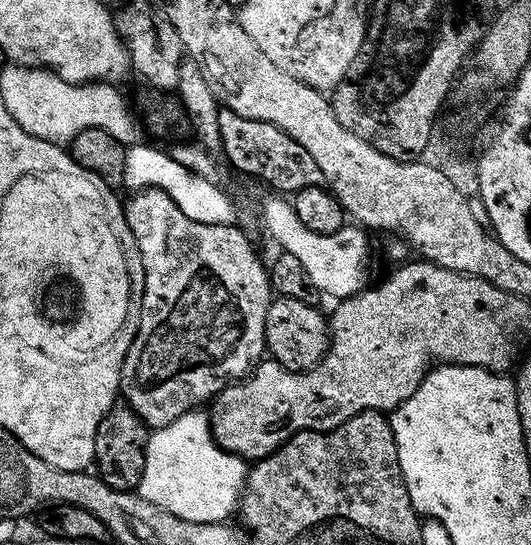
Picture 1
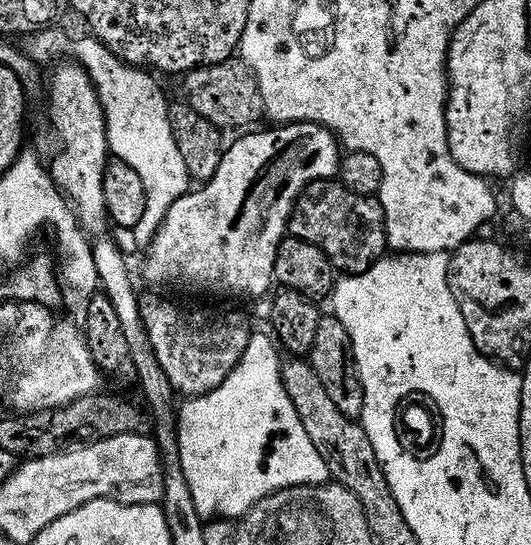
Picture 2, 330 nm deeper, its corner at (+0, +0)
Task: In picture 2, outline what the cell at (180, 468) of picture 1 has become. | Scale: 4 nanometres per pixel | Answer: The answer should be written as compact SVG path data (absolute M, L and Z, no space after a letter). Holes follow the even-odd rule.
M253 331L249 335L242 358L218 387L204 396L185 399L178 408L176 437L180 469L186 478L186 486L190 486L190 498L194 498L194 506L205 522L230 516L239 518L262 497L279 488L295 484L326 484L330 480L322 454L314 450L314 442L310 442L310 434L306 434L302 427L302 418L298 418L298 410L294 410L294 402L290 402L290 394L286 394L286 386L280 381L282 356L277 341L265 332Z

